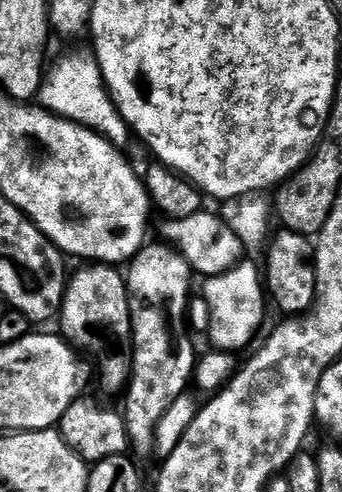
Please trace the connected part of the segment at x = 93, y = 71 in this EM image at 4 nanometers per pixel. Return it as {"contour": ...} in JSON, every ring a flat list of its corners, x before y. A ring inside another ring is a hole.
{"contour":[[72,52,69,56,62,57,53,68,51,65,40,86,38,104,55,116,72,120,83,128,89,128,91,132,97,132,99,136,105,136,111,144,124,146,128,136,130,137,129,126,108,93,108,85,104,83,104,75,95,55]]}

